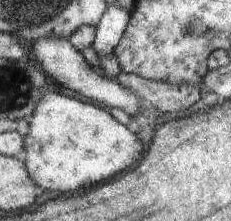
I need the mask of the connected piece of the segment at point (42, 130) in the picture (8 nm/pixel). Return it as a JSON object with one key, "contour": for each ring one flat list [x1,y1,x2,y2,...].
{"contour":[[47,91,29,119,25,164,33,180,53,192,75,192,115,178,131,168,143,154,143,144,135,133,107,110]]}

